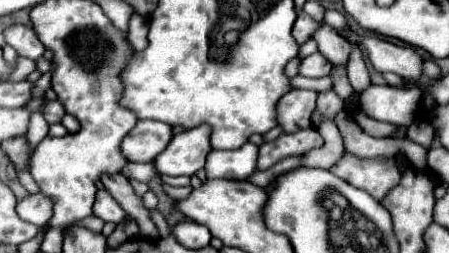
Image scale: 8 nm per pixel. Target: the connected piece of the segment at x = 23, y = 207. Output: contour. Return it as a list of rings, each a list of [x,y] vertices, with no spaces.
[[[41,192],[29,194],[17,204],[17,214],[35,226],[43,226],[53,214],[53,200]]]

